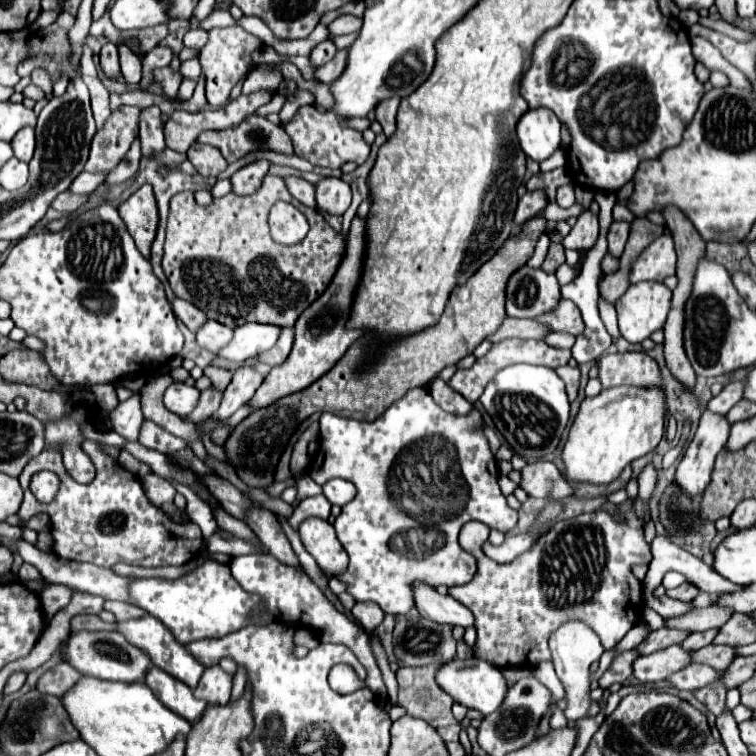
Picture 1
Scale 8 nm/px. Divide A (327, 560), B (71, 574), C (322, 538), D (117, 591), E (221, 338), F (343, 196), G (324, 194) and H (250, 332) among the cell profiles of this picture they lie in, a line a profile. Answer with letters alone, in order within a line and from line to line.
A C
B D
E
F G
H

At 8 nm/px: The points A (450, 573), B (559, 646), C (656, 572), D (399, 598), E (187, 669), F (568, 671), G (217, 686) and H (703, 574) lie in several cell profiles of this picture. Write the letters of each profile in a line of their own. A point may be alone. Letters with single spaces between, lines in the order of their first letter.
A D
B F
C H
E
G

